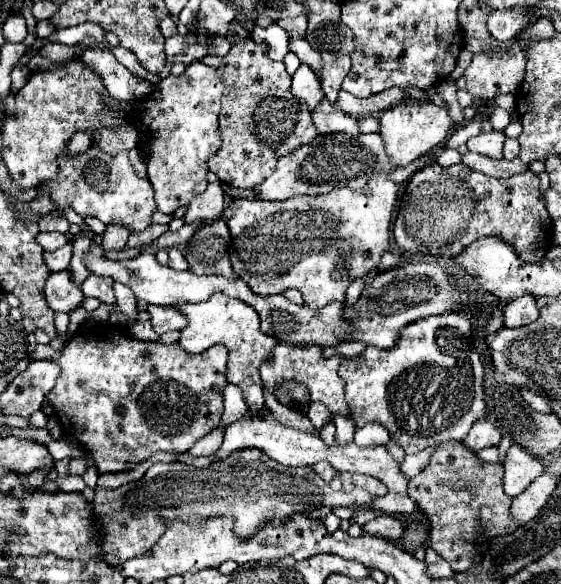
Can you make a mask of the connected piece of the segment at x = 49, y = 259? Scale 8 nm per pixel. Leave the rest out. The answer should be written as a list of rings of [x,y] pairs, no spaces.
[[[68,242],[66,246],[62,246],[62,248],[54,250],[54,252],[44,254],[44,262],[50,268],[50,272],[66,270],[68,264],[70,264],[70,258],[72,258],[72,242]]]

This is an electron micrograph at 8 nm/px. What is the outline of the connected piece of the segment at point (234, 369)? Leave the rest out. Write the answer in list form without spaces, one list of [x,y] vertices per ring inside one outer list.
[[[214,294],[208,302],[200,304],[188,304],[188,306],[176,306],[182,310],[182,314],[188,318],[188,326],[182,330],[180,346],[190,352],[198,354],[208,350],[214,344],[222,344],[228,348],[228,370],[226,380],[242,390],[244,402],[250,410],[262,408],[262,378],[260,378],[260,366],[264,360],[272,356],[272,348],[278,344],[276,338],[264,334],[260,330],[260,318],[256,310],[240,300],[228,298],[224,294]]]

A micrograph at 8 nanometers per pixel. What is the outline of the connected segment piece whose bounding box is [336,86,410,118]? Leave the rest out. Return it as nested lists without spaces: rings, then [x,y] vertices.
[[[394,86],[394,88],[388,88],[388,90],[380,92],[380,94],[368,96],[368,98],[356,98],[356,96],[340,90],[336,104],[346,114],[350,114],[354,118],[362,118],[362,116],[376,116],[376,114],[388,110],[390,106],[406,102],[406,100],[410,100],[406,88]]]

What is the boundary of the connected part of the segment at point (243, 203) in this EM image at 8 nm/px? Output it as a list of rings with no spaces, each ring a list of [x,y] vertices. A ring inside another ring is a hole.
[[[378,174],[368,182],[368,186],[368,196],[354,190],[334,190],[332,194],[324,196],[296,196],[282,202],[234,200],[234,214],[228,220],[232,234],[230,262],[234,272],[252,292],[260,296],[282,294],[294,288],[304,296],[308,308],[322,308],[334,300],[344,302],[350,282],[372,272],[378,266],[380,256],[388,250],[390,242],[390,220],[398,196],[398,184],[390,182],[388,174]]]

